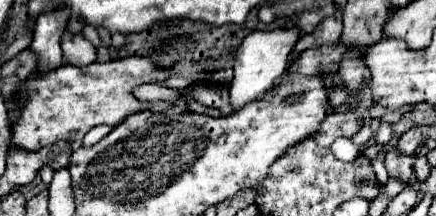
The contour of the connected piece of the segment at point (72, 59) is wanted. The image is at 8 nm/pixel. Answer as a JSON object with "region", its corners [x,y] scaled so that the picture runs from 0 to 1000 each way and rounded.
{"region":[[[147,153],[142,162],[142,236],[151,292],[197,310],[220,282],[220,218],[188,153]]]}

